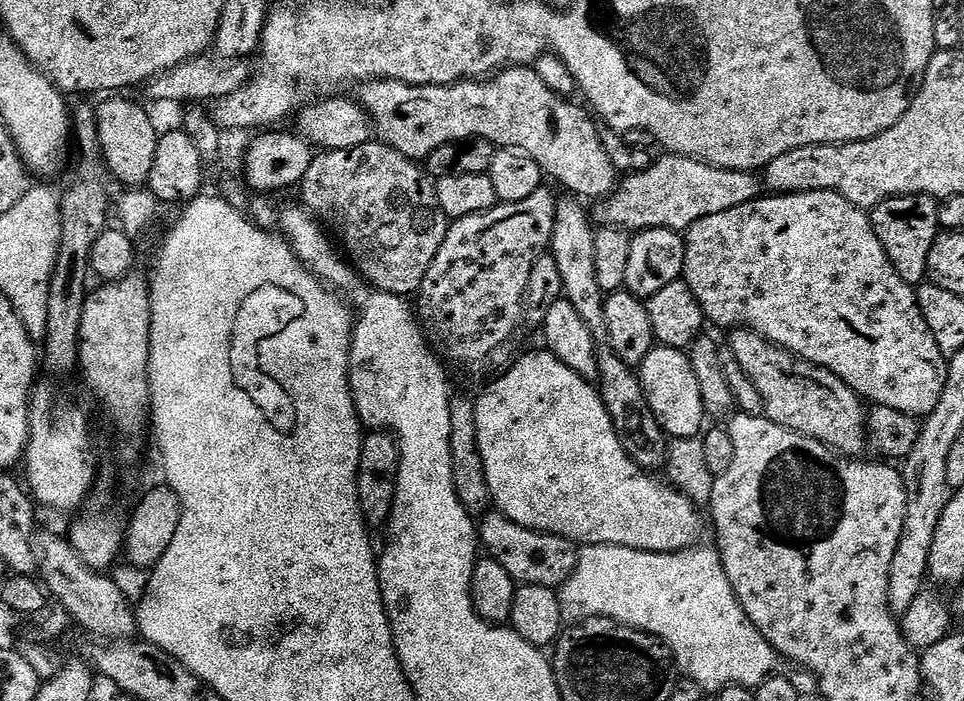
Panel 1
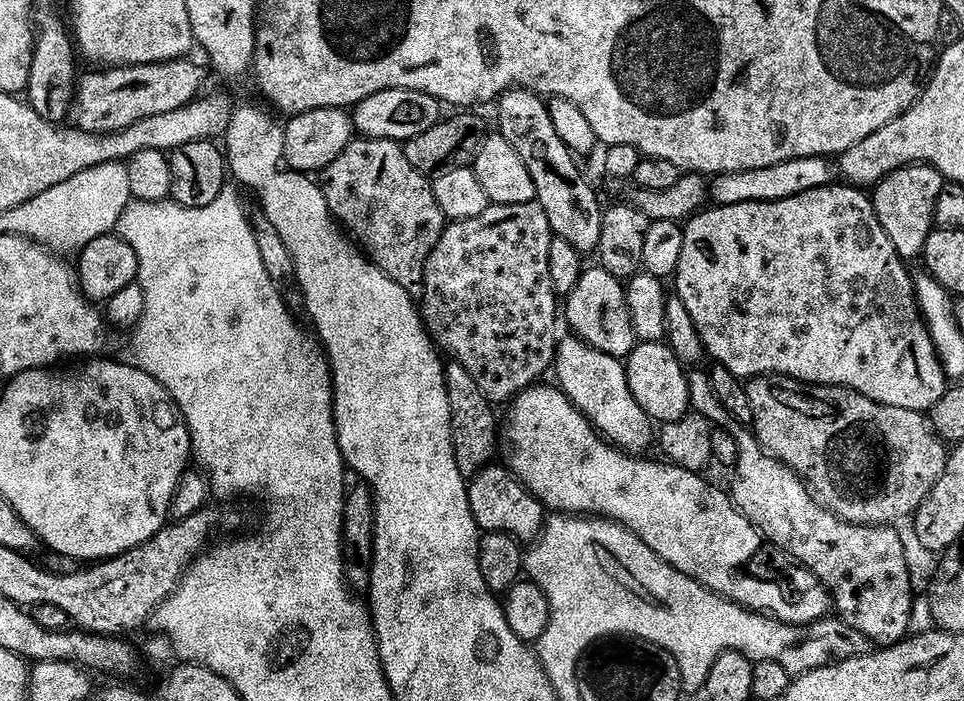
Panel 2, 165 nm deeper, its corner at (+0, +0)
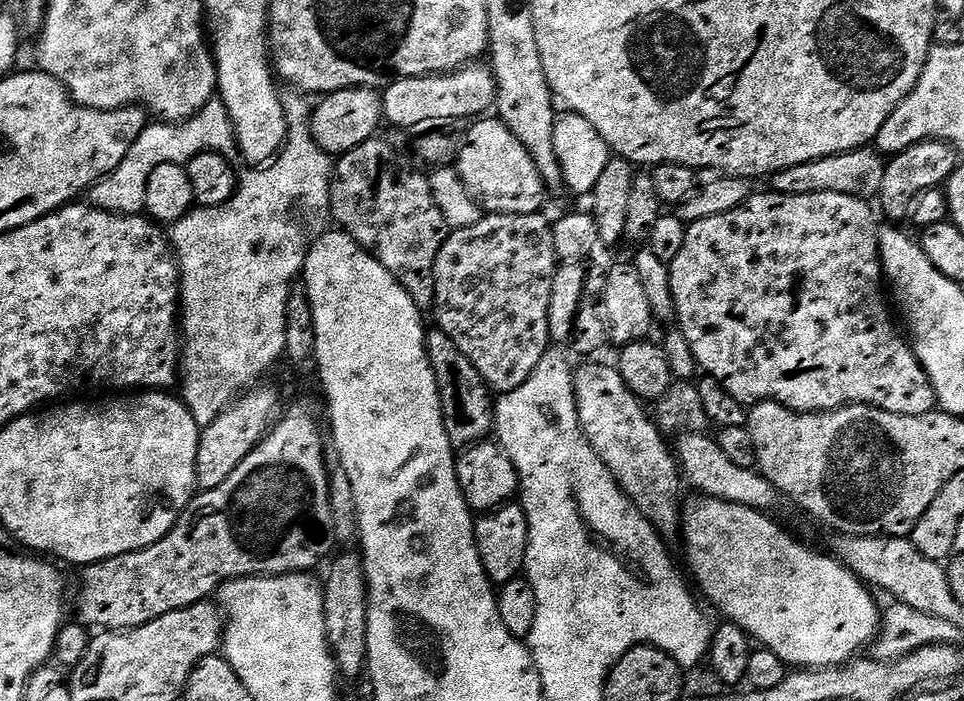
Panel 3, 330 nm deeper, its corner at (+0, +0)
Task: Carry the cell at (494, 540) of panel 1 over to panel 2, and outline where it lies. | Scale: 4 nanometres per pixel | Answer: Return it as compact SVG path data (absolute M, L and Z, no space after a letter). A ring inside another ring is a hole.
M507 466L483 468L477 476L471 477L468 485L470 510L481 533L506 532L521 542L532 542L543 533L546 523L546 509Z

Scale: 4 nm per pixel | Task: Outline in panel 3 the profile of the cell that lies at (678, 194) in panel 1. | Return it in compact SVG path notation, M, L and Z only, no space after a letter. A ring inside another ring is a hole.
M865 146L837 156L802 162L802 166L790 166L771 177L770 188L771 191L780 192L783 196L833 192L834 194L872 198L879 193L882 186L885 163L885 157L871 147Z

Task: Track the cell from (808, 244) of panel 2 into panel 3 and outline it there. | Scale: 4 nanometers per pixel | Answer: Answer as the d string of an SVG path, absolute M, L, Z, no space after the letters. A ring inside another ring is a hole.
M771 190L759 192L757 191L755 194L749 196L745 204L740 204L726 214L718 214L714 218L702 218L698 222L687 225L686 242L682 242L682 250L678 250L678 258L674 258L670 265L670 290L674 294L674 306L676 307L675 323L678 325L679 332L686 338L686 342L690 342L690 350L694 354L699 371L714 377L738 403L745 406L762 404L765 400L773 400L776 404L786 406L791 412L829 412L835 408L844 408L847 404L869 404L872 408L881 408L887 412L906 414L907 416L921 416L933 411L937 407L937 402L932 384L928 380L928 375L922 370L922 366L918 362L916 355L912 353L911 343L901 333L901 337L896 333L896 328L892 325L893 313L890 311L890 308L890 313L888 313L888 308L884 305L884 296L880 293L880 284L882 288L880 241L878 239L878 224L872 221L872 208L868 205L871 203L859 196L847 196L846 194L834 194L833 192L802 194L801 196L783 196L782 193Z

